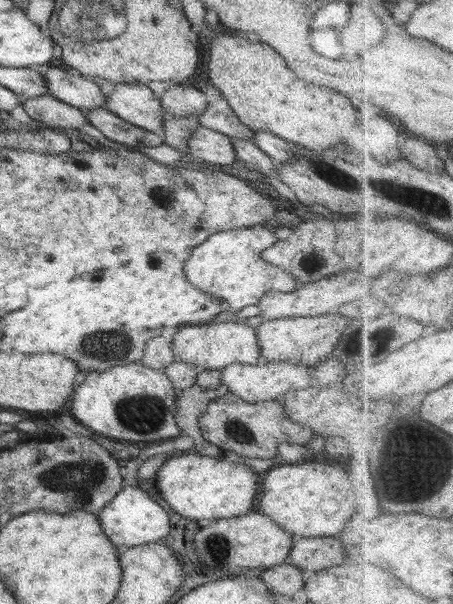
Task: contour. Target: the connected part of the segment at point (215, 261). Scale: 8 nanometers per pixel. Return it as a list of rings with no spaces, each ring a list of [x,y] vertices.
[[[270,224],[216,232],[203,244],[191,249],[185,260],[185,277],[203,294],[221,297],[233,313],[238,313],[245,306],[259,304],[269,291],[293,292],[300,285],[297,279],[262,256],[262,252],[277,241],[275,227]]]

